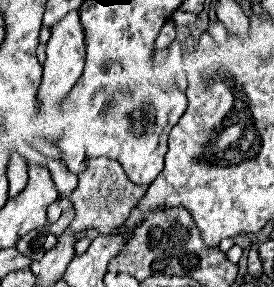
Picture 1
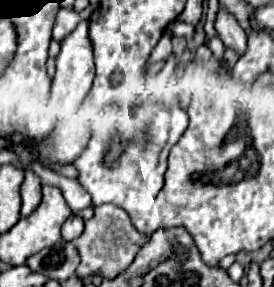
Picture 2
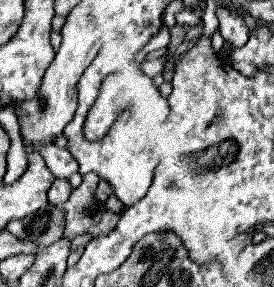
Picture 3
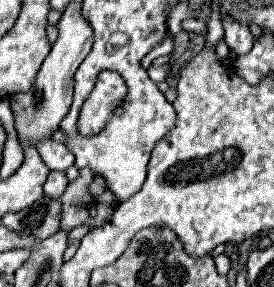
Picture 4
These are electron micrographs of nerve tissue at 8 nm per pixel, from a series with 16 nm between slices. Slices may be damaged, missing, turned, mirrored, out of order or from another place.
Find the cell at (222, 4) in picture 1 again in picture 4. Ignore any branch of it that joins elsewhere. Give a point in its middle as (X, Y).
(240, 41)

